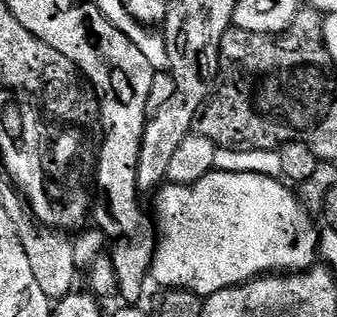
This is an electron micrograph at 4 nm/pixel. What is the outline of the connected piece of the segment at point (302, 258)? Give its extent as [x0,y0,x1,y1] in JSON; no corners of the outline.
[152,169,319,297]

